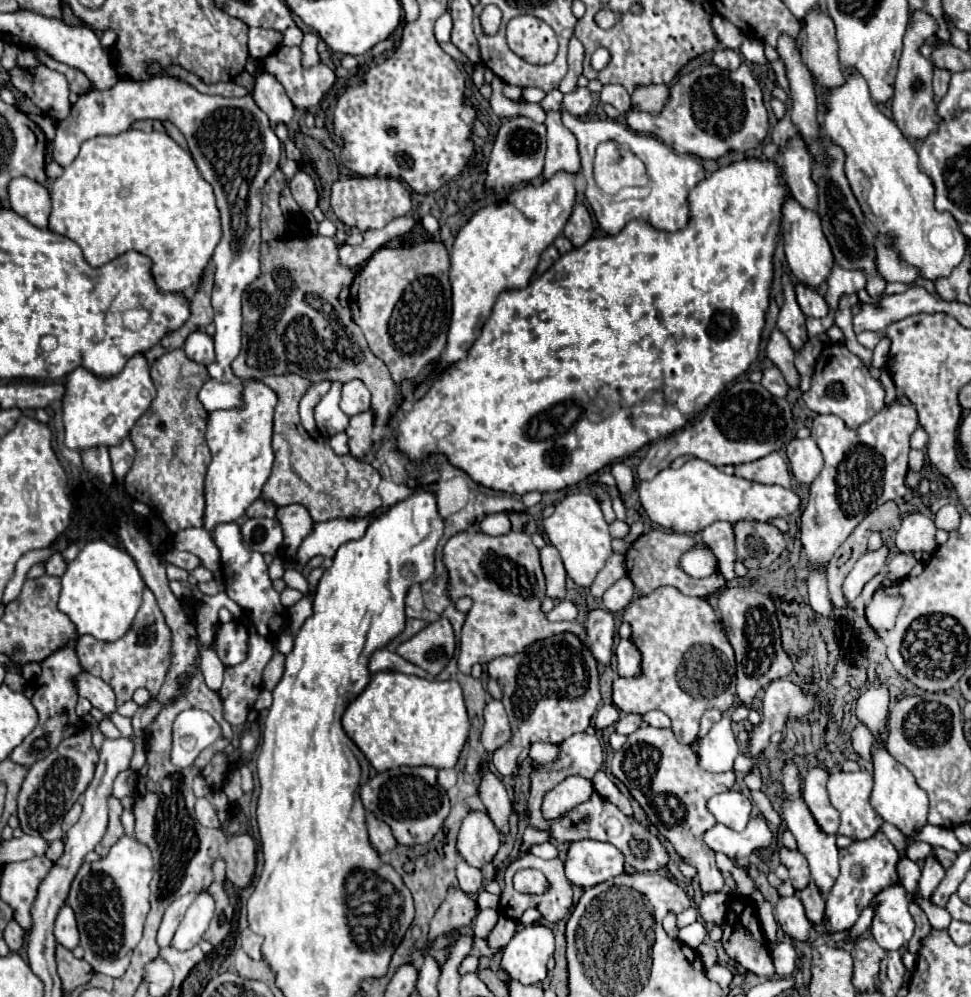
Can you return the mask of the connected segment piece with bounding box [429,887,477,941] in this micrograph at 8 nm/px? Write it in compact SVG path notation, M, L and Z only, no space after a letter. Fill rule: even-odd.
M449 887L445 901L437 909L435 917L431 919L429 927L429 939L435 941L437 935L445 935L449 931L467 927L477 915L477 901L471 899L461 889Z

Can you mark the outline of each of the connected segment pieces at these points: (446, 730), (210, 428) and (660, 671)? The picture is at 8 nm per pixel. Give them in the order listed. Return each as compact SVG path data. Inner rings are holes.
M381 671L375 673L367 689L349 703L343 715L343 729L375 771L383 773L401 765L429 765L437 769L455 767L471 723L463 691L457 683Z
M259 381L245 385L245 407L233 411L213 411L207 423L207 443L213 461L205 477L205 511L203 529L215 531L221 523L239 523L247 507L261 495L274 462L272 448L273 409L277 395Z
M659 587L647 597L637 597L623 611L623 621L633 629L631 641L643 655L641 675L637 679L617 679L613 683L613 703L625 713L647 713L659 709L673 721L673 733L679 743L693 743L699 733L699 719L707 709L727 711L735 699L735 657L713 607L699 597L687 597L675 587Z

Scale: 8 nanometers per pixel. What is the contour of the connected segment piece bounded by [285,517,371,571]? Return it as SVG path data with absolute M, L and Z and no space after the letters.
M371 517L357 519L357 523L345 523L345 519L333 519L333 523L317 523L313 527L313 533L301 543L295 563L291 561L285 567L295 567L297 571L301 571L305 567L305 563L315 555L323 555L323 557L331 559L343 543L361 539L369 521L371 521Z

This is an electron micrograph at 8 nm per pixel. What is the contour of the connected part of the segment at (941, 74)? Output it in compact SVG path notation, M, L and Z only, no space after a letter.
M935 69L935 77L933 77L933 97L935 97L935 103L939 103L945 97L947 87L949 87L949 79L951 79L949 71Z

